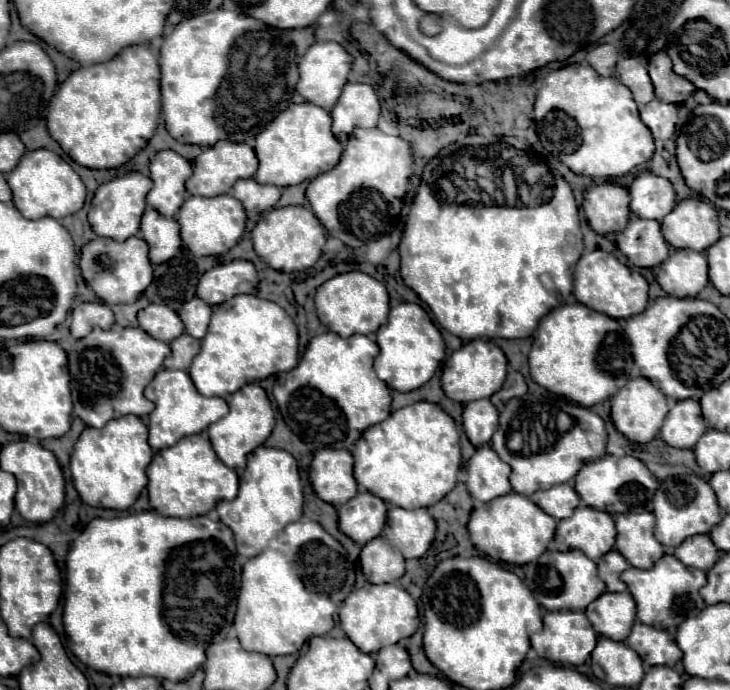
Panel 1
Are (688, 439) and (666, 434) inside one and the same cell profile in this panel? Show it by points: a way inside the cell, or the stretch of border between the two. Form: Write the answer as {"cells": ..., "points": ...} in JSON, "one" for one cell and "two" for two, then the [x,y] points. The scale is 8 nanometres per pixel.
{"cells":"one","points":[[677,439]]}

